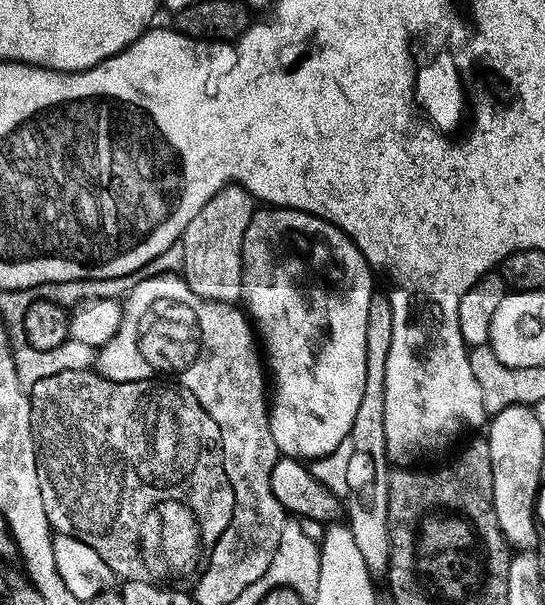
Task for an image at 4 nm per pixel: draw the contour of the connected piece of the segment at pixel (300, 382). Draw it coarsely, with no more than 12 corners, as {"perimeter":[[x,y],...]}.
{"perimeter":[[257,210],[242,299],[289,514],[352,432],[374,272],[333,223]]}

